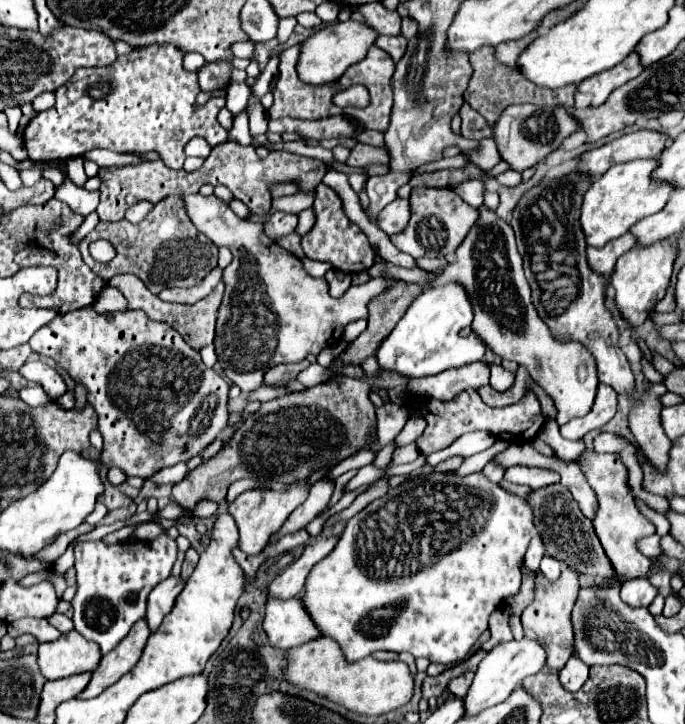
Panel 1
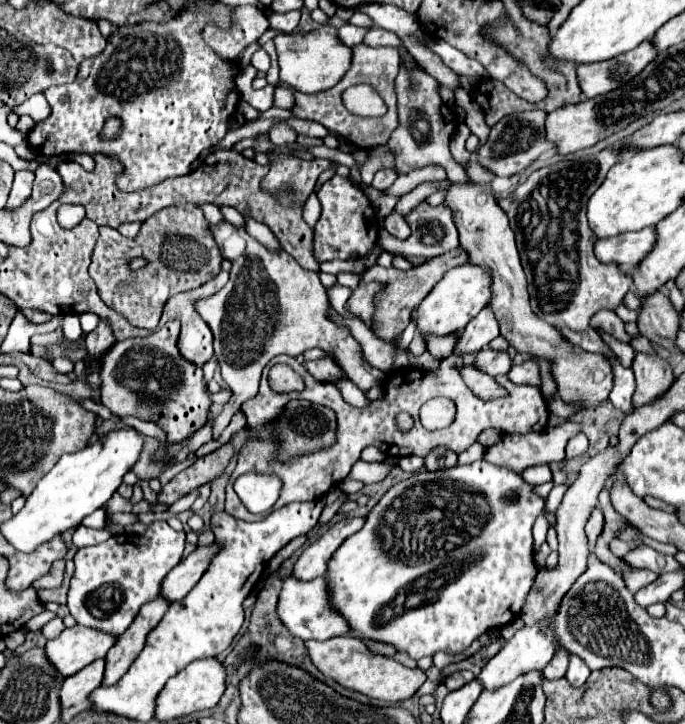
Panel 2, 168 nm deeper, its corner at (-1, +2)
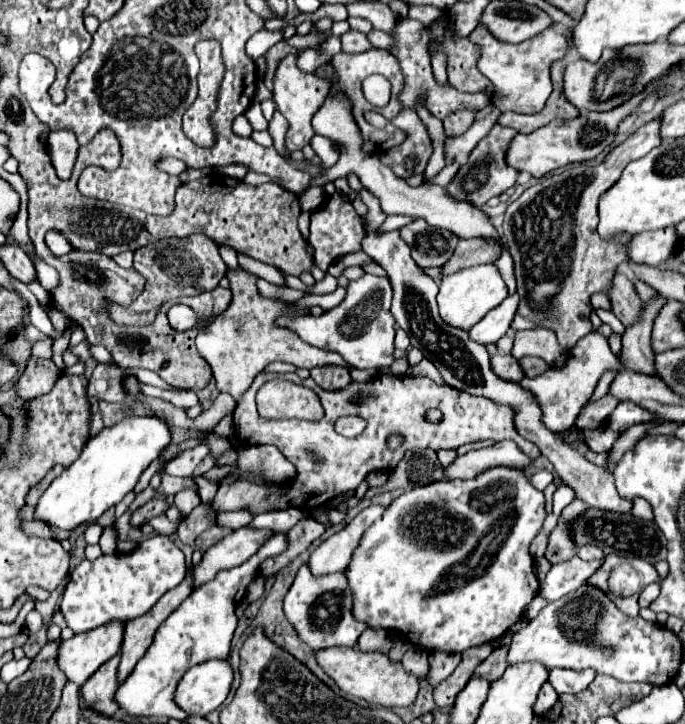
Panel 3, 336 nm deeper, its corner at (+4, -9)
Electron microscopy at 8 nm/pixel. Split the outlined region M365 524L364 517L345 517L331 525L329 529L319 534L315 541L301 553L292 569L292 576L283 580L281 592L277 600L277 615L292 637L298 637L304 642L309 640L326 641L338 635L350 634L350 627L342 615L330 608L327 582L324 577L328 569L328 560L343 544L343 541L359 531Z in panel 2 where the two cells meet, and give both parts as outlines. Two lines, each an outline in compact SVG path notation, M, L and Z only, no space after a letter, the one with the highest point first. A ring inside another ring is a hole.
M347 516L345 519L337 521L335 525L331 525L301 553L292 569L292 576L301 582L312 581L316 577L324 576L328 569L329 558L347 537L359 531L364 524L364 517Z
M289 576L283 580L281 592L277 600L277 615L292 637L298 637L304 642L309 640L326 641L338 635L350 634L350 627L342 615L330 608L327 582L324 576L312 581L301 582L296 577Z

